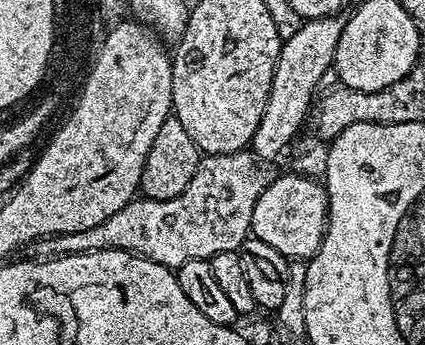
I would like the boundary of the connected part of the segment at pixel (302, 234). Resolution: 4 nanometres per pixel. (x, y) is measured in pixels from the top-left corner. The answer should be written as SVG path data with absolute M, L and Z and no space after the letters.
M287 172L267 183L258 196L252 213L251 237L270 244L289 260L307 260L316 255L324 239L328 220L328 192L317 179L306 174Z

